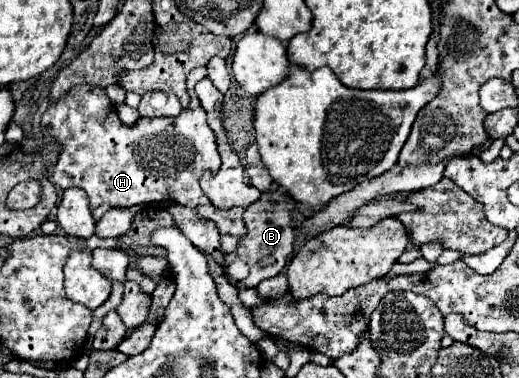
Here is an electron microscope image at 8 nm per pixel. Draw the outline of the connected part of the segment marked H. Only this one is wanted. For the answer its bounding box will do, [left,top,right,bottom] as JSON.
[40,68,244,240]

